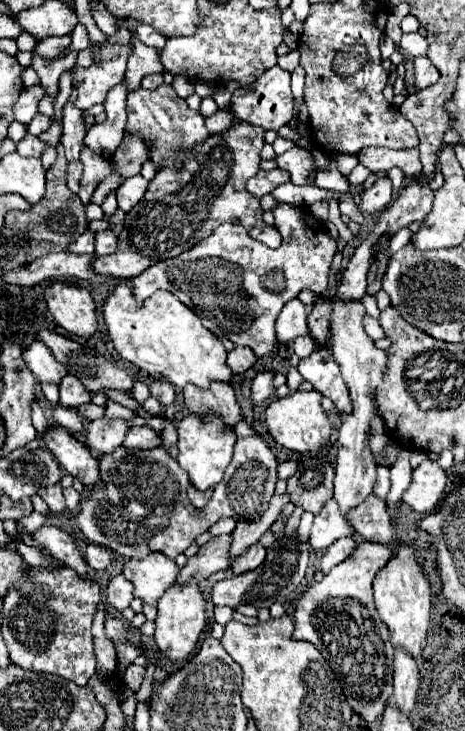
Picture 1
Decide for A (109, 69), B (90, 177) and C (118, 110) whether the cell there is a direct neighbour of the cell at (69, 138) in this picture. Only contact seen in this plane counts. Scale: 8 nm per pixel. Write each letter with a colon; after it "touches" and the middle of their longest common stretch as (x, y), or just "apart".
A: touches (76, 98)
B: touches (79, 152)
C: touches (84, 136)

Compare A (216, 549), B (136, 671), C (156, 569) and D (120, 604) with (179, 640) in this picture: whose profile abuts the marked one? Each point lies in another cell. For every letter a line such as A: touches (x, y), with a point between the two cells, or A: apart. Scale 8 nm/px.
A: touches (188, 581)
B: apart
C: touches (164, 592)
D: apart

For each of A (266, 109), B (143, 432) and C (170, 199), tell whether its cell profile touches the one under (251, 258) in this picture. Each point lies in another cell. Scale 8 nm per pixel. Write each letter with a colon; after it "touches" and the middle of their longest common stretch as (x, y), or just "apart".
A: apart
B: apart
C: touches (210, 234)

